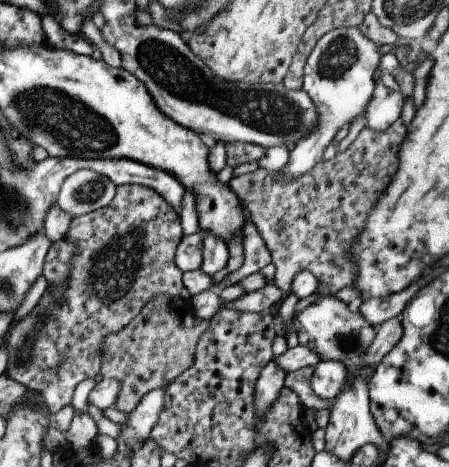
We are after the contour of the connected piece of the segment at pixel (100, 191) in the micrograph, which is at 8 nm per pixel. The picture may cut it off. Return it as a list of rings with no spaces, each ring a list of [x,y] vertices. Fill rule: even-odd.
[[[78,169],[64,180],[56,205],[74,218],[105,208],[114,199],[115,191],[108,176]]]

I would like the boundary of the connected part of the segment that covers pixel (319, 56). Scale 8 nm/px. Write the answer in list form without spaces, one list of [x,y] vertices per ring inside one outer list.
[[[358,26],[331,30],[318,40],[306,61],[303,78],[303,89],[318,112],[316,128],[308,132],[308,136],[304,136],[290,151],[288,164],[277,171],[282,180],[294,180],[310,172],[316,163],[320,162],[325,148],[342,126],[350,125],[364,114],[376,88],[376,77],[382,58],[380,47],[380,44],[368,40],[358,30]]]

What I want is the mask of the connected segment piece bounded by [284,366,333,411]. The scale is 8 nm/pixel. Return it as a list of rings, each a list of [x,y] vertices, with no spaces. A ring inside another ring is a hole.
[[[306,366],[298,370],[287,372],[284,379],[284,387],[288,387],[300,397],[304,408],[313,408],[315,411],[332,408],[332,401],[316,396],[312,390],[312,374],[314,366]]]

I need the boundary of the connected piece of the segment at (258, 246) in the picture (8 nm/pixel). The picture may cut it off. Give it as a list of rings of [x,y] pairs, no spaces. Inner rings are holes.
[[[241,199],[240,202],[245,218],[244,238],[242,238],[244,262],[240,269],[227,276],[226,283],[231,285],[240,282],[248,275],[259,272],[272,261],[270,251],[268,250],[264,239],[258,233],[254,222],[252,222],[251,215],[249,214],[246,206],[244,206],[244,202],[242,202]]]

